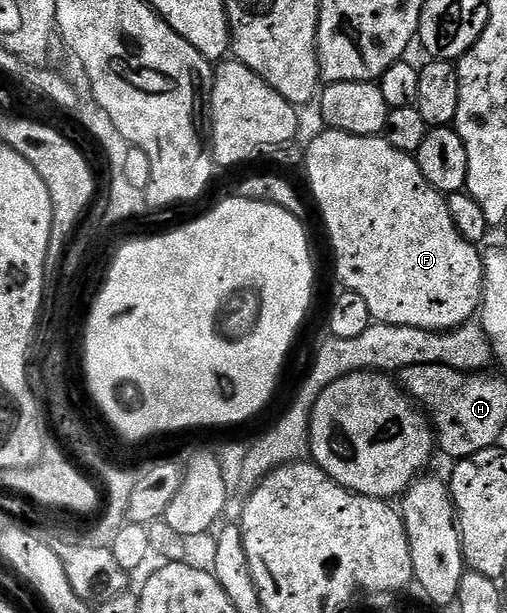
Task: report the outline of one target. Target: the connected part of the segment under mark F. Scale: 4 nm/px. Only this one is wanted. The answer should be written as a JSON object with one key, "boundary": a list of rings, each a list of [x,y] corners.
{"boundary":[[[327,128],[323,134],[305,146],[305,162],[306,158],[307,182],[311,185],[311,194],[315,197],[316,204],[319,205],[319,214],[323,217],[323,226],[327,229],[331,250],[335,253],[335,274],[339,277],[340,287],[349,292],[357,292],[357,296],[365,300],[365,305],[369,307],[369,312],[375,322],[442,332],[453,330],[476,317],[480,309],[480,298],[483,295],[482,253],[477,249],[476,243],[466,242],[457,232],[453,218],[449,216],[446,197],[434,190],[429,180],[425,180],[418,161],[412,155],[393,148],[393,144],[386,142],[382,136],[357,136]]]}

